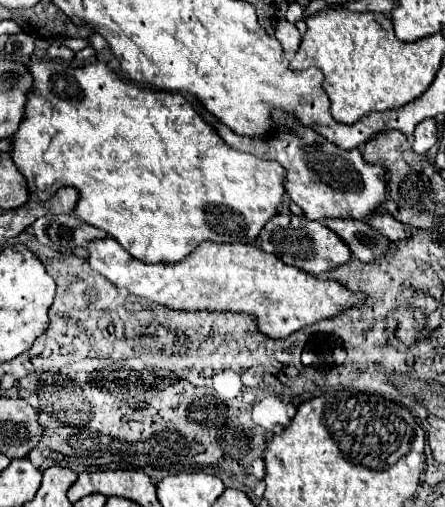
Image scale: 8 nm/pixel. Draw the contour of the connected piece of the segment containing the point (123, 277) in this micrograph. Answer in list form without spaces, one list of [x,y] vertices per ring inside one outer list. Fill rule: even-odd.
[[[112,237],[90,241],[88,253],[88,263],[94,271],[132,295],[180,311],[252,313],[258,321],[258,329],[272,339],[288,337],[296,329],[314,325],[322,319],[334,317],[342,309],[364,303],[364,295],[352,293],[336,281],[320,281],[310,273],[282,263],[278,257],[272,257],[262,249],[244,243],[202,241],[186,259],[156,265],[134,259]]]

